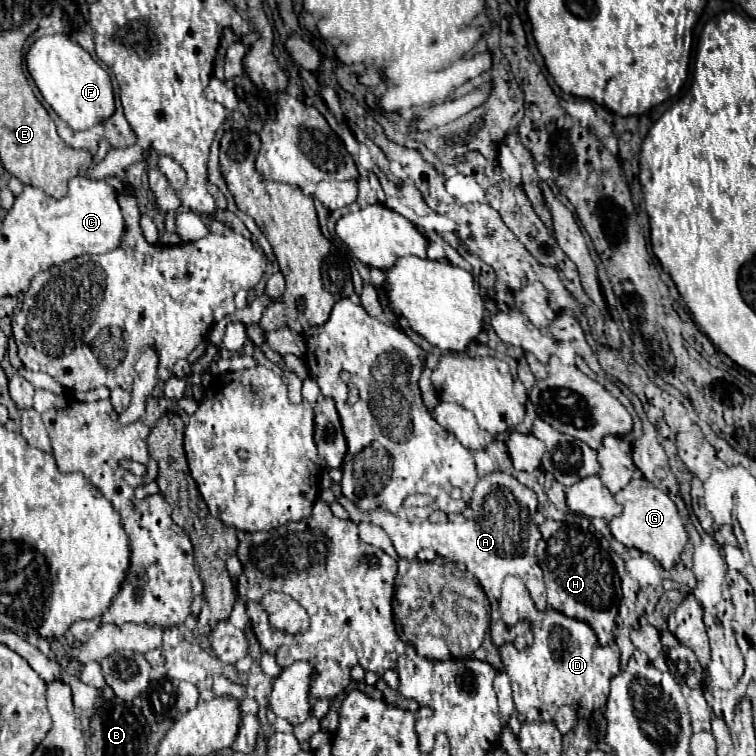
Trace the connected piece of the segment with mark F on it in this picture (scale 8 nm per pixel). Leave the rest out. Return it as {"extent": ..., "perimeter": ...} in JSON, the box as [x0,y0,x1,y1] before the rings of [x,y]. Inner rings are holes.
{"extent":[27,33,115,131],"perimeter":[[[63,33],[39,37],[27,51],[27,71],[51,109],[75,131],[101,123],[115,111],[109,73],[73,39]]]}

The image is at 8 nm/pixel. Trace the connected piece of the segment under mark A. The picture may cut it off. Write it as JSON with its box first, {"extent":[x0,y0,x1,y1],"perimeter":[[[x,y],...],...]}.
{"extent":[337,471,547,649],"perimeter":[[[503,471],[497,473],[489,473],[485,477],[481,477],[475,485],[475,491],[471,495],[471,509],[473,509],[473,517],[463,521],[463,523],[431,523],[431,521],[423,521],[421,525],[417,523],[409,523],[389,511],[371,511],[371,513],[361,513],[347,497],[339,497],[337,499],[343,509],[349,513],[351,521],[359,519],[359,521],[367,521],[367,523],[375,523],[379,525],[389,539],[393,541],[393,547],[397,551],[397,555],[401,559],[415,559],[415,555],[429,547],[433,549],[437,555],[447,557],[449,561],[455,561],[457,565],[465,565],[469,569],[469,573],[473,573],[487,599],[491,605],[491,639],[495,645],[503,645],[503,643],[519,643],[519,649],[531,645],[531,631],[527,623],[519,623],[511,629],[507,629],[501,619],[499,619],[499,611],[497,611],[497,599],[499,599],[499,587],[503,583],[503,579],[507,575],[519,575],[531,597],[535,599],[535,605],[539,609],[545,609],[547,605],[547,587],[543,583],[543,571],[537,563],[535,557],[535,547],[541,539],[541,533],[537,529],[537,525],[531,519],[531,511],[529,511],[529,503],[535,501],[533,499],[533,491],[527,489],[525,485],[521,485],[513,475],[507,475]]]}

